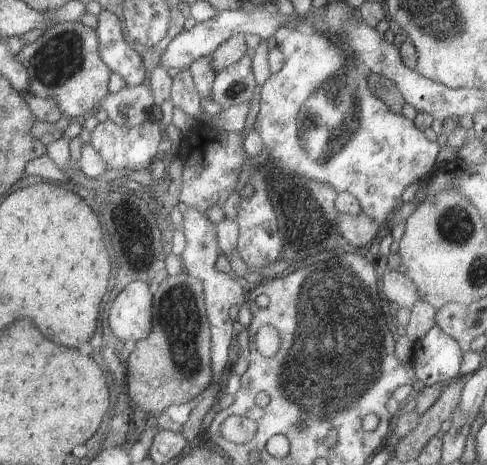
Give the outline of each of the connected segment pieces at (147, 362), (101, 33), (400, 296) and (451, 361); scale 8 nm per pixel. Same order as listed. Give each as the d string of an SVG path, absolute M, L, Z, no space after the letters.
M183 270L167 276L153 294L151 312L153 318L149 336L134 344L134 350L127 359L128 394L149 420L170 404L190 401L211 384L210 324L204 307L203 283Z
M102 10L97 16L94 30L98 35L98 54L102 61L121 76L127 86L135 86L147 76L137 51L129 47L121 32L121 17Z
M386 268L381 276L383 281L383 294L388 301L399 307L410 310L412 304L419 299L417 289L411 279L397 269Z
M437 325L431 326L412 349L411 365L416 380L428 387L455 379L459 376L462 353L458 342L444 335Z

